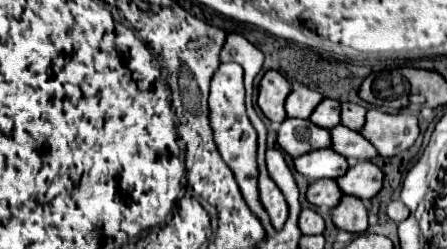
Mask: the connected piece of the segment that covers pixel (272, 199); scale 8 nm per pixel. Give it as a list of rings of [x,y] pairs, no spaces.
[[[263,163],[263,165],[259,165],[259,169],[261,169],[261,181],[259,181],[259,185],[261,185],[261,203],[269,211],[273,227],[283,229],[283,225],[289,217],[289,207],[287,207],[287,201],[285,201],[285,195],[281,193],[277,183],[269,177],[267,165]]]

